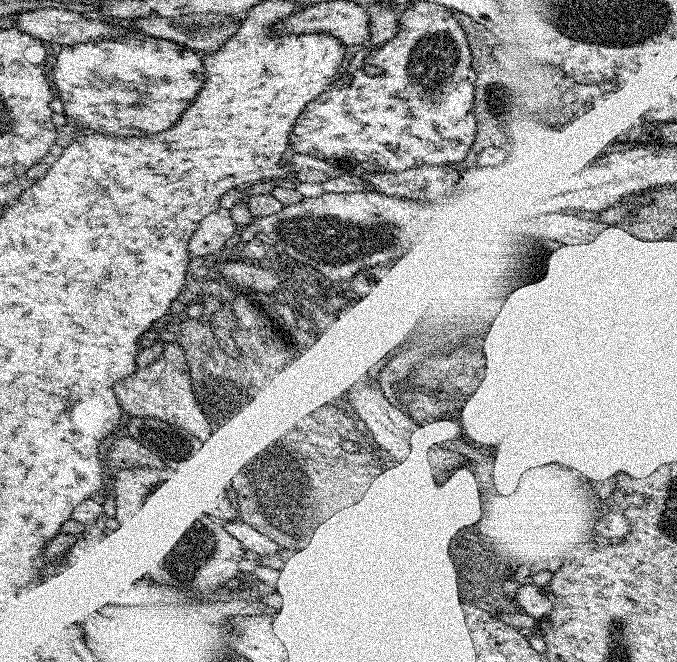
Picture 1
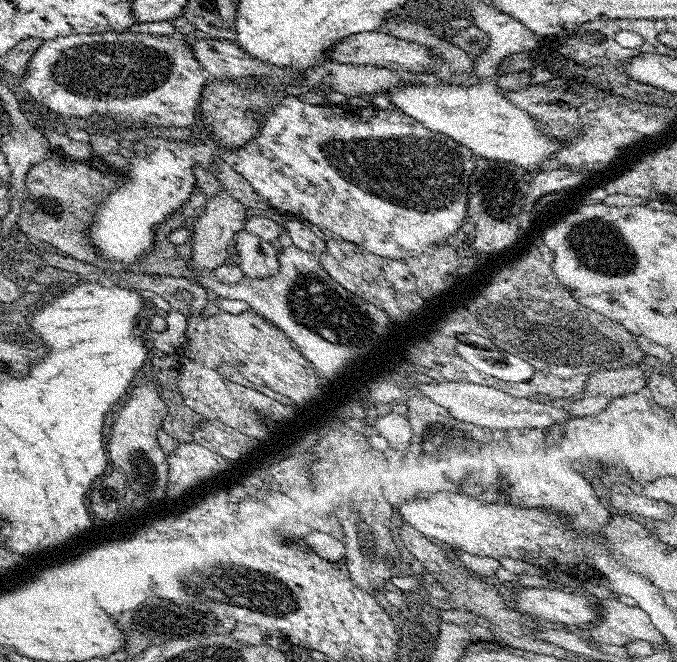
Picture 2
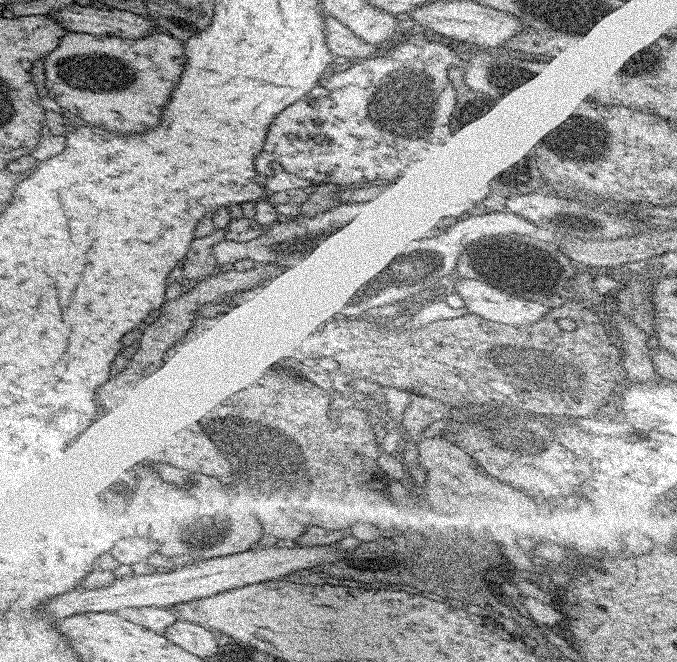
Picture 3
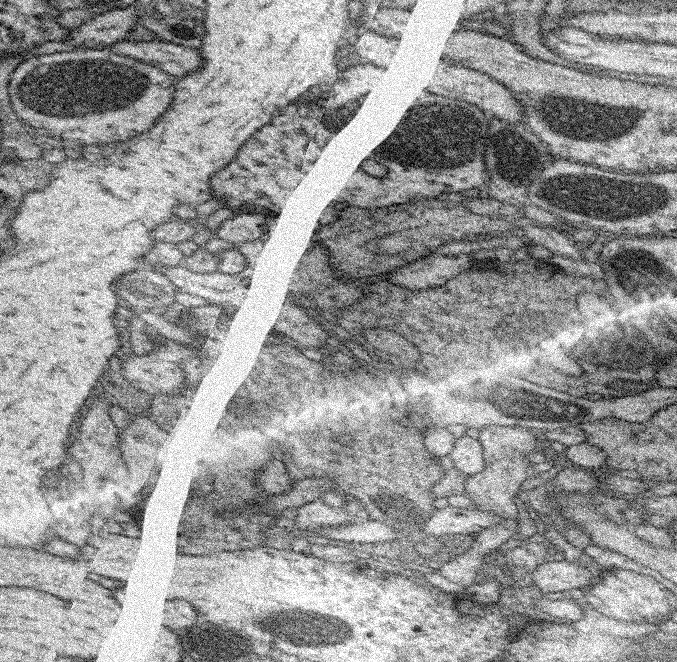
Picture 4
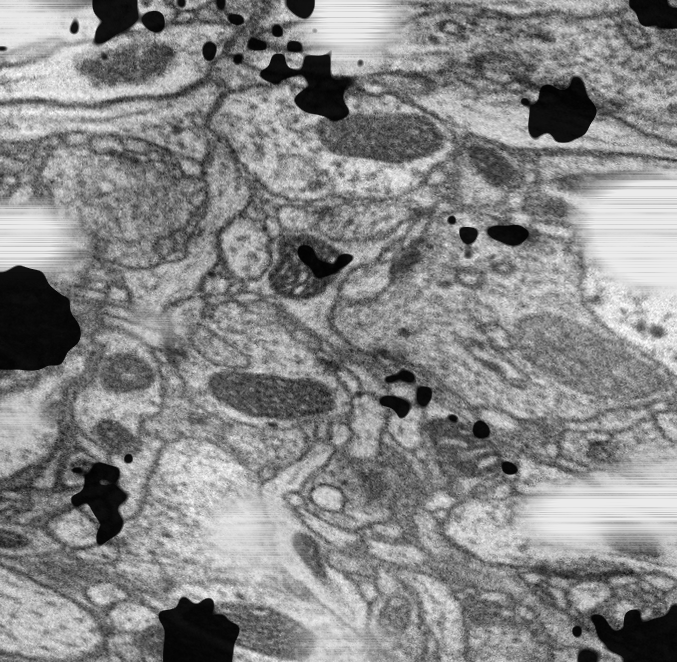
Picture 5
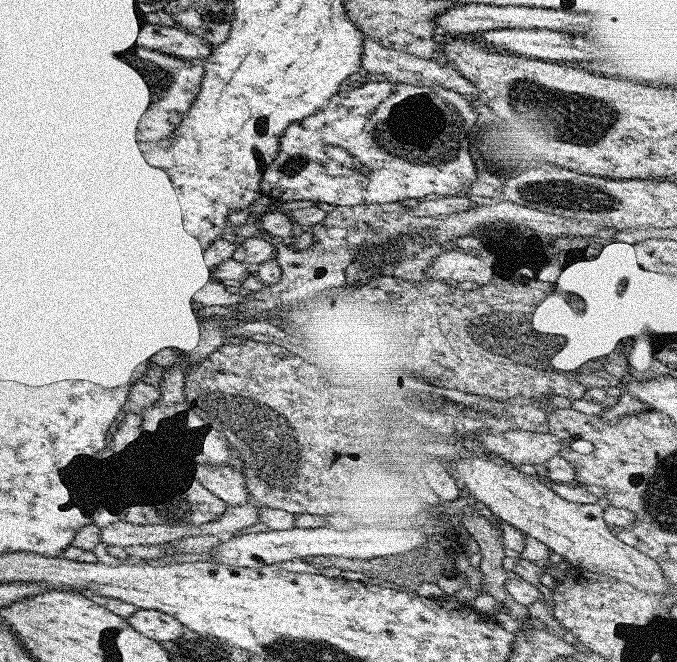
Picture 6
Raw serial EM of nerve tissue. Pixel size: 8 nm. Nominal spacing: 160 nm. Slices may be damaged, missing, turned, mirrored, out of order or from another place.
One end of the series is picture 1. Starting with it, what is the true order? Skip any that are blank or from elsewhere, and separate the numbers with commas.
1, 3, 6, 4, 2, 5

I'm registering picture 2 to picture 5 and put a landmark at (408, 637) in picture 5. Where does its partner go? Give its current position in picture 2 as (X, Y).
(369, 597)

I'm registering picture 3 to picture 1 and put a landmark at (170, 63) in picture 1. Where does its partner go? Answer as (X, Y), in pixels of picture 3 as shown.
(155, 53)

